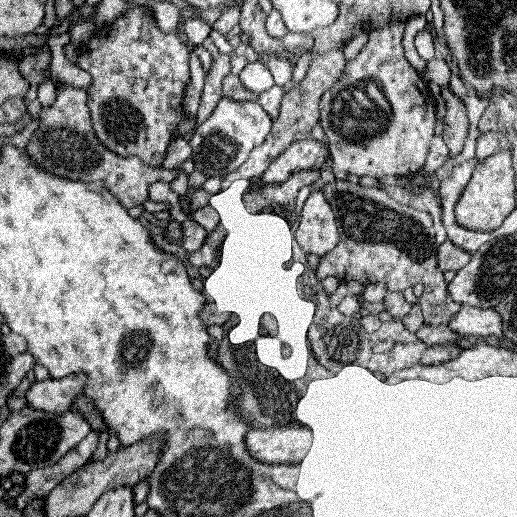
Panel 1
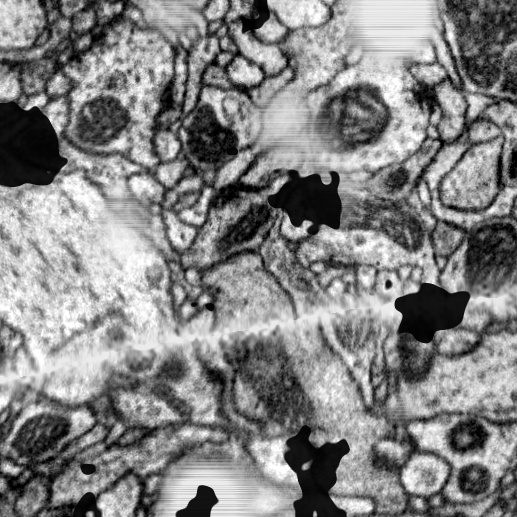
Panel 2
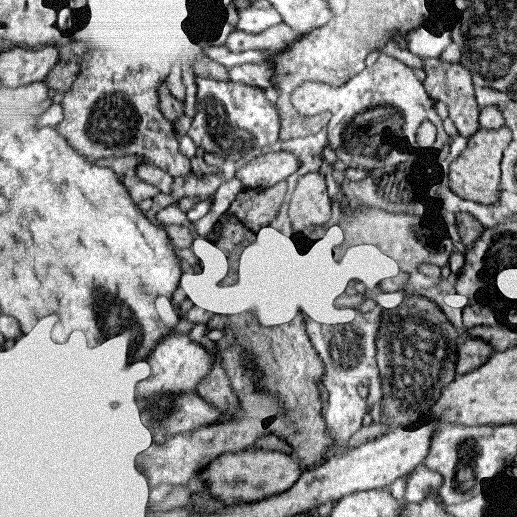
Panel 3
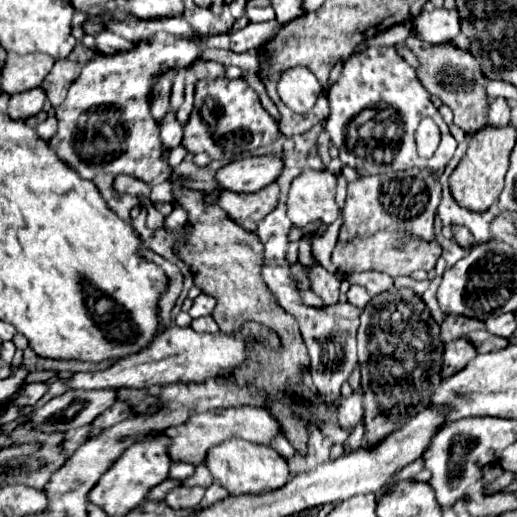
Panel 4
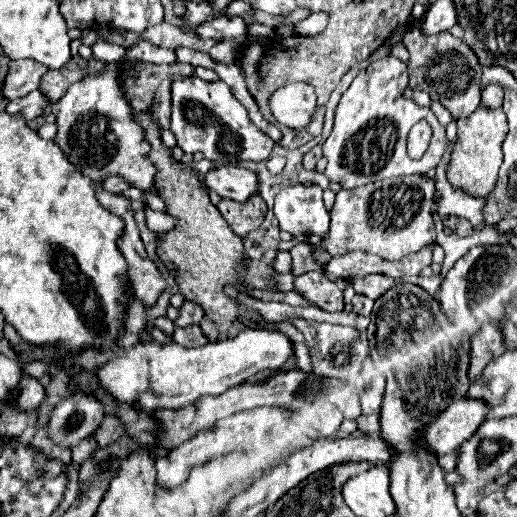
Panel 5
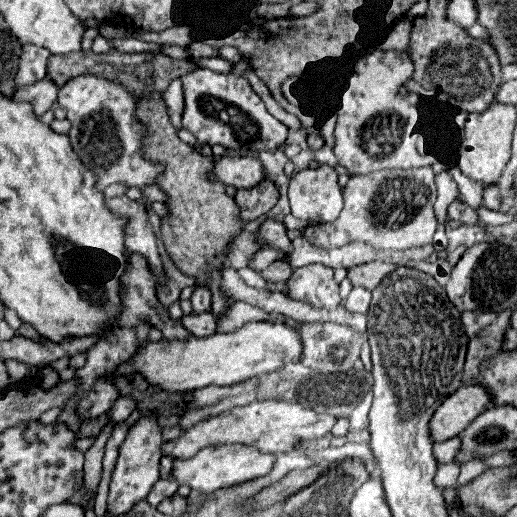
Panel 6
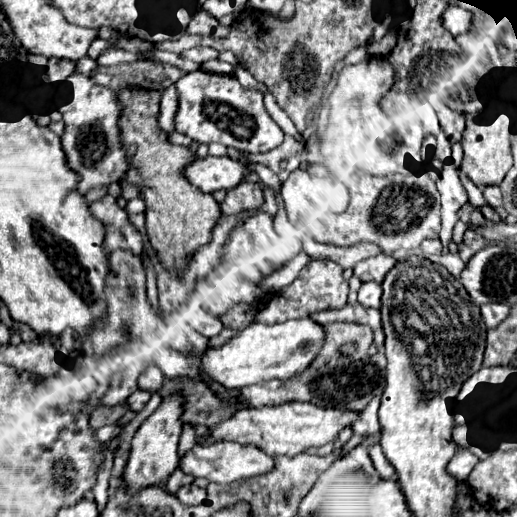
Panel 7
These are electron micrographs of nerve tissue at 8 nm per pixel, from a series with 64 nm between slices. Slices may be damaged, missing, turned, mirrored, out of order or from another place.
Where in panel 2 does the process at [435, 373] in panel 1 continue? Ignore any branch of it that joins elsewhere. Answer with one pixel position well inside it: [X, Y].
[504, 376]

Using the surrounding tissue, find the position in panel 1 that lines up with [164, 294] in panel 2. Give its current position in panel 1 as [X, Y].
[180, 282]

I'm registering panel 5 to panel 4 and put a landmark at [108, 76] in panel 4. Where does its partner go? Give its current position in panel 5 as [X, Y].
[97, 82]

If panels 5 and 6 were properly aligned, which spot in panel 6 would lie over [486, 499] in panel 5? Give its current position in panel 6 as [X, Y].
[476, 488]

